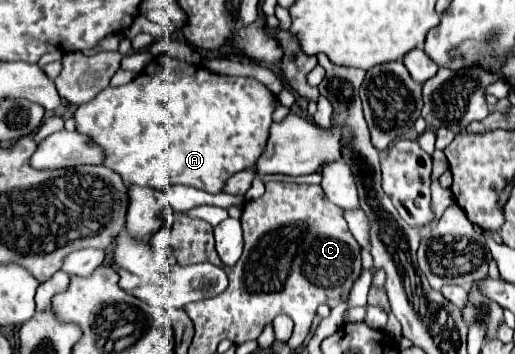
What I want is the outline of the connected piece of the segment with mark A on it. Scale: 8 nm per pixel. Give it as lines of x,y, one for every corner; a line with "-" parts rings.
164,54
160,58
154,58
130,84
124,84
124,86
118,86
118,88
108,86
94,100
78,106
74,118
76,118
76,130
90,136
98,146
104,148
104,152
106,152
104,166
110,166
114,172
118,172
124,178
124,182
130,182
130,184
136,184
136,186
150,186
150,188
158,188
158,190
164,190
166,186
174,186
174,184
184,184
184,186
192,186
192,188
198,188
198,190
206,190
210,194
220,194
230,176
234,176
240,170
246,170
246,168
254,166
256,160
262,156
264,146
266,146
268,136
270,136
274,108
276,108
274,106
274,94
262,82
258,82
256,78
220,76
220,74
208,72
204,66
184,64
184,62
174,60
170,54

